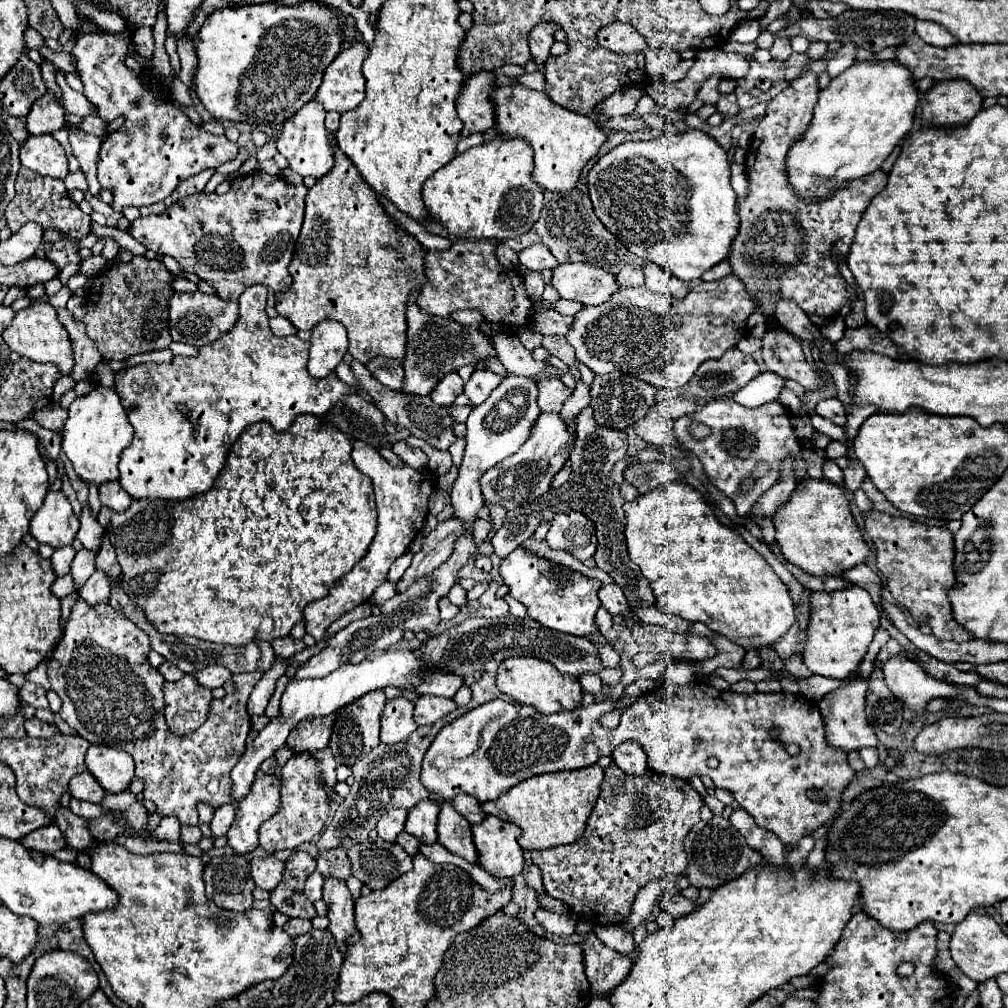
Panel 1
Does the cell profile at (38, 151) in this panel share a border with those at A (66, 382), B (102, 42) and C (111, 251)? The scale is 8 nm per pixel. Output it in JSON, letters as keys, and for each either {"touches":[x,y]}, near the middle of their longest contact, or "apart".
{"A":"apart","B":"apart","C":"apart"}

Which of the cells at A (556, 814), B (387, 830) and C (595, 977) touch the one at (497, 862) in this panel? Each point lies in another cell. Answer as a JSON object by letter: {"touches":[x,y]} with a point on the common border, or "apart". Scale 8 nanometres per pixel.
{"A":{"touches":[512,823]},"B":"apart","C":"apart"}

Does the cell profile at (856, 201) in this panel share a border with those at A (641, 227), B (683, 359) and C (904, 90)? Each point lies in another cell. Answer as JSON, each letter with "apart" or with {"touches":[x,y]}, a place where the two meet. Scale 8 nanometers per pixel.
{"A":{"touches":[737,229]},"B":{"touches":[745,288]},"C":{"touches":[832,188]}}

